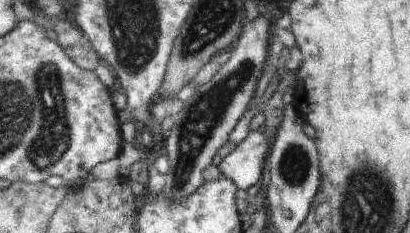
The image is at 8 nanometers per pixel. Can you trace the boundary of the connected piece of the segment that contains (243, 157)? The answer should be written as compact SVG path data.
M251 131L217 165L220 174L230 178L242 190L246 190L254 184L260 184L269 146L269 138L265 132Z

